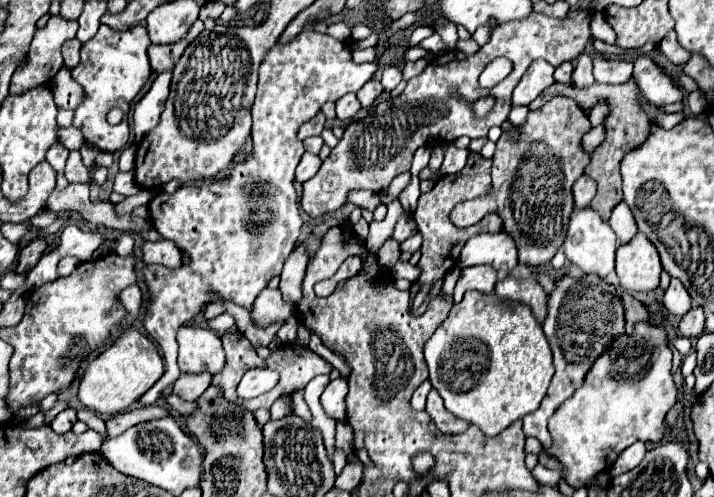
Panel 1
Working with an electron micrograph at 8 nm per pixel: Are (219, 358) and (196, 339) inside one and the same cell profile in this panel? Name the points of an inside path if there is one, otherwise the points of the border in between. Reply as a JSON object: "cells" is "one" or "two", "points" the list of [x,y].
{"cells":"one","points":[[208,358]]}

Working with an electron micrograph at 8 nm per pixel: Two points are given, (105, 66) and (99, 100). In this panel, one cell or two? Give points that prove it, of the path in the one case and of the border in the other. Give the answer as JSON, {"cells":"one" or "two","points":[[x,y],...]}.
{"cells":"one","points":[[101,84]]}

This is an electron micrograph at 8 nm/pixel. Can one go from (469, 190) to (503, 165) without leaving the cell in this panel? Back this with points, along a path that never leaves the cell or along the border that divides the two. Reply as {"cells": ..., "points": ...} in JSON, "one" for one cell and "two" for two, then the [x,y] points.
{"cells":"two","points":[[492,159],[492,193],[489,193],[489,195],[484,197],[477,197],[474,198],[474,200],[468,200],[459,203],[452,210],[452,212]]}

